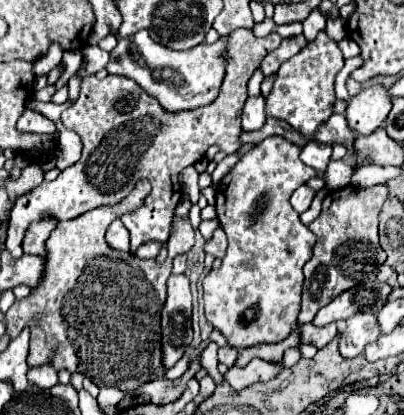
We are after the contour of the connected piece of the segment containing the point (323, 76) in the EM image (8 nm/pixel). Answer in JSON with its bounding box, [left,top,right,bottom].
[266,32,344,136]

